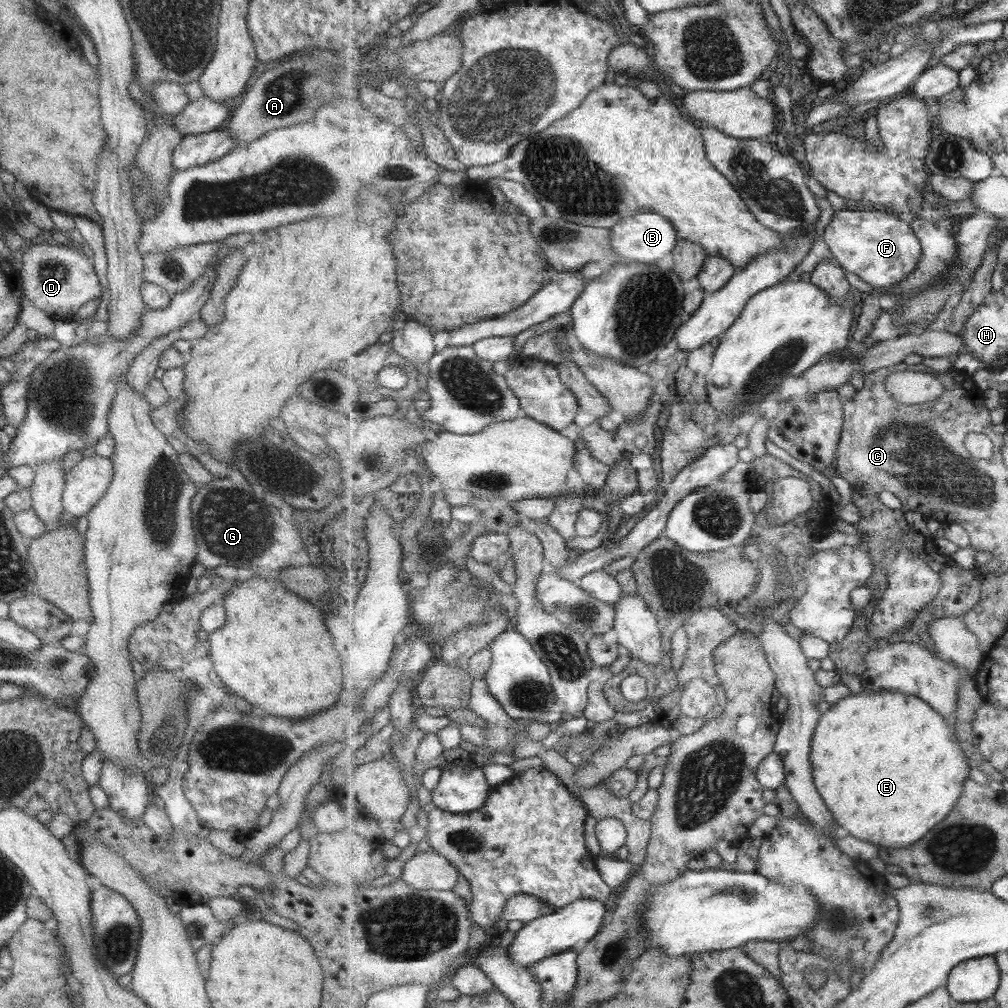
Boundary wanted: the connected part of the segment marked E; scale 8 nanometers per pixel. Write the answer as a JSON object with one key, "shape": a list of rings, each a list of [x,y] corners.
{"shape":[[[869,689],[856,695],[852,694],[832,705],[827,712],[823,713],[813,735],[811,762],[817,790],[840,827],[860,840],[875,844],[884,852],[887,851],[887,848],[891,850],[893,848],[907,848],[907,846],[915,844],[915,840],[921,840],[929,830],[937,828],[937,824],[941,820],[945,820],[953,812],[953,808],[956,808],[957,802],[965,790],[965,780],[971,776],[971,767],[967,755],[961,747],[960,740],[957,739],[955,731],[949,728],[946,718],[940,712],[937,712],[922,698],[903,693],[891,694],[891,691],[883,690],[871,691]]]}

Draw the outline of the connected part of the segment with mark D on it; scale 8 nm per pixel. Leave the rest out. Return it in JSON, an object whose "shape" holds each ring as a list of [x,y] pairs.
{"shape":[[[39,244],[39,246],[27,246],[17,254],[20,262],[18,272],[22,296],[29,299],[31,305],[47,313],[53,321],[66,321],[77,318],[77,310],[85,302],[99,298],[101,296],[101,284],[93,271],[91,258],[82,252],[77,252],[67,246],[49,246],[49,244]]]}

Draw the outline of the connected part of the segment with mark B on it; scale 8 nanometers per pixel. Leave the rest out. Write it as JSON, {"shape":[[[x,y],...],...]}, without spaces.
{"shape":[[[656,212],[636,213],[634,217],[621,219],[613,228],[613,249],[626,262],[641,262],[656,264],[661,258],[673,252],[677,246],[677,229],[672,221]]]}

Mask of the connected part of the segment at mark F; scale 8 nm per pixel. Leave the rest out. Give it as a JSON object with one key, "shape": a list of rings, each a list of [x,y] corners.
{"shape":[[[851,206],[835,212],[821,238],[829,245],[837,263],[868,283],[872,292],[886,290],[905,280],[917,268],[923,254],[921,239],[913,232],[912,223],[903,222],[896,214],[880,207],[869,210],[865,206]]]}

